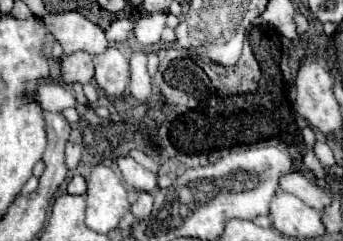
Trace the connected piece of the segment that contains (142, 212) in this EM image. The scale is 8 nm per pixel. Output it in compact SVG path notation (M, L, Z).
M141 191L141 193L139 193L139 199L131 205L131 213L135 215L137 221L141 221L141 219L147 219L147 217L149 217L151 207L153 207L153 195Z

